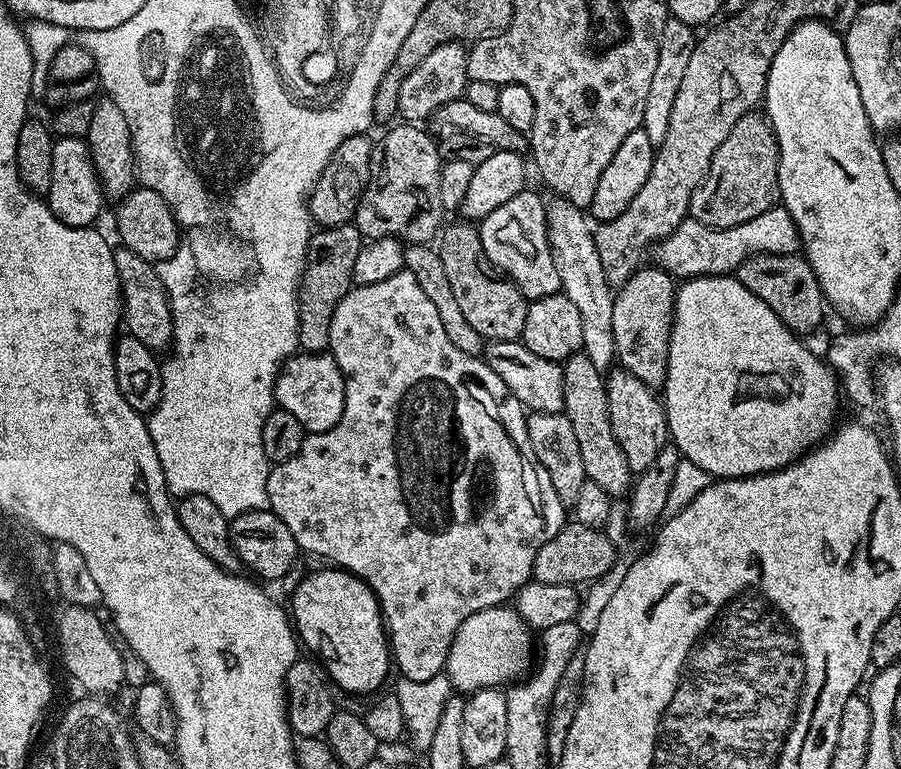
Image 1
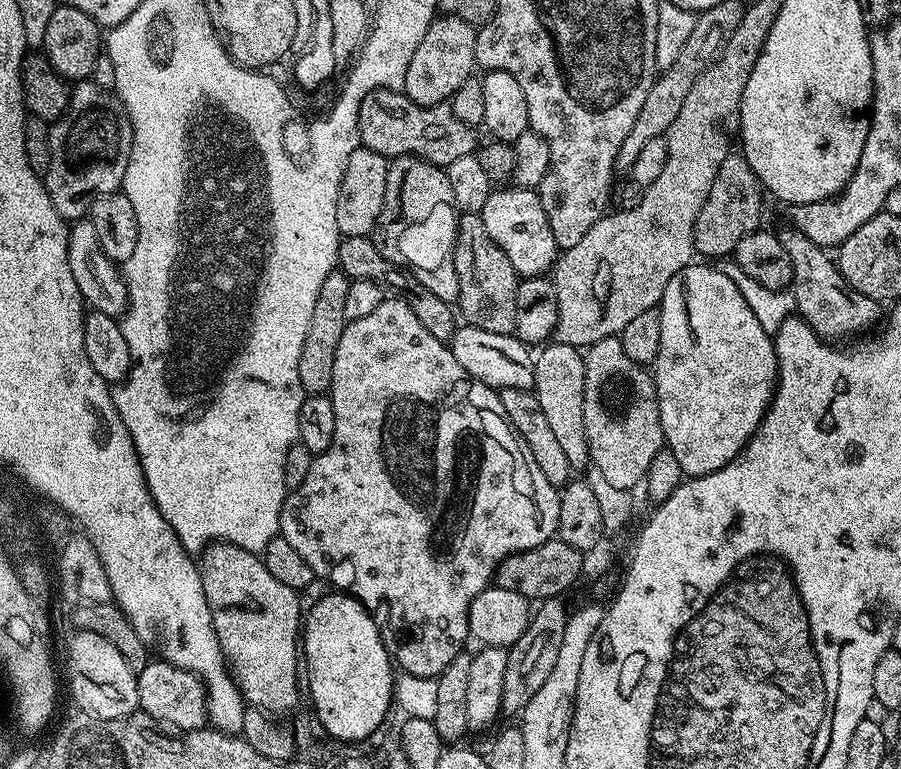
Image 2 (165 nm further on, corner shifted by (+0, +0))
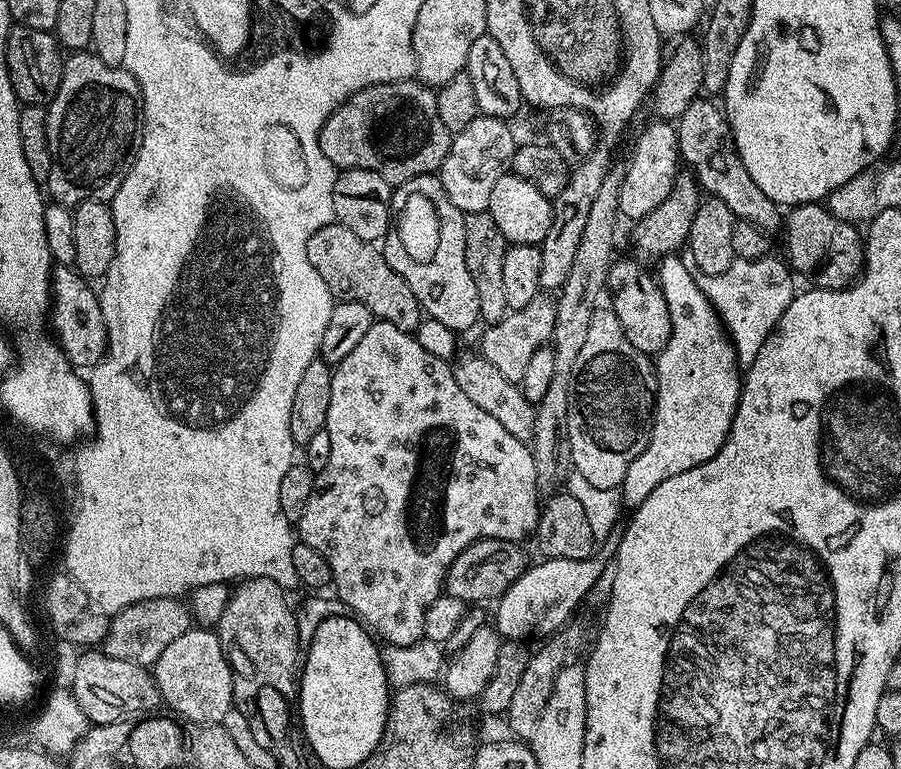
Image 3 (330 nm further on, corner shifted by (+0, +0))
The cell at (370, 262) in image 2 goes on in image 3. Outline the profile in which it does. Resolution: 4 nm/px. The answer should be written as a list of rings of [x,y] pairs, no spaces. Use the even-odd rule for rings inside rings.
[[[333,222],[310,234],[307,254],[310,264],[318,270],[318,274],[322,274],[322,282],[326,282],[333,297],[362,302],[362,306],[369,308],[376,320],[385,320],[404,332],[415,333],[422,319],[420,299],[414,290],[410,290],[390,260],[376,248],[379,247],[373,241],[358,238],[354,230],[346,230],[346,226]]]

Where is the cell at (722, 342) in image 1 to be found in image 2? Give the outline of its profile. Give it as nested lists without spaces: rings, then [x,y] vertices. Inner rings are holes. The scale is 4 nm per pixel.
[[[699,262],[686,265],[682,270],[678,270],[678,274],[674,274],[674,278],[670,278],[664,291],[664,297],[661,298],[658,305],[658,311],[662,330],[660,331],[660,349],[654,361],[654,379],[666,448],[673,452],[685,477],[714,474],[725,468],[747,446],[748,439],[756,433],[762,418],[768,413],[768,406],[772,402],[772,394],[776,390],[778,379],[778,362],[776,361],[776,346],[773,337],[770,335],[765,321],[758,319],[754,310],[750,310],[750,306],[746,306],[746,298],[742,298],[742,294],[738,294],[738,286],[734,286],[734,282],[730,282],[730,278],[726,278],[726,274],[722,274],[719,267],[707,268],[706,265],[699,264]]]

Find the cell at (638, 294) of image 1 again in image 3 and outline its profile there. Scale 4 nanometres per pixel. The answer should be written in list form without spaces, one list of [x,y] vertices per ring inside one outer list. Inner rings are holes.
[[[617,259],[608,271],[607,291],[612,292],[611,311],[615,312],[622,326],[622,334],[630,341],[634,350],[642,350],[649,358],[659,356],[660,351],[670,342],[672,323],[670,310],[666,306],[666,294],[662,294],[659,279],[644,268],[639,268],[632,260]]]

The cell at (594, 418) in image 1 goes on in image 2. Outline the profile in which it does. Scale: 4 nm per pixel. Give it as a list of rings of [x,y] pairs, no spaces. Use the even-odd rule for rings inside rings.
[[[548,342],[535,353],[534,382],[532,388],[538,398],[538,406],[546,413],[550,430],[566,453],[566,462],[573,470],[588,468],[588,443],[586,442],[586,418],[582,418],[584,401],[584,358],[581,349],[569,344]]]

